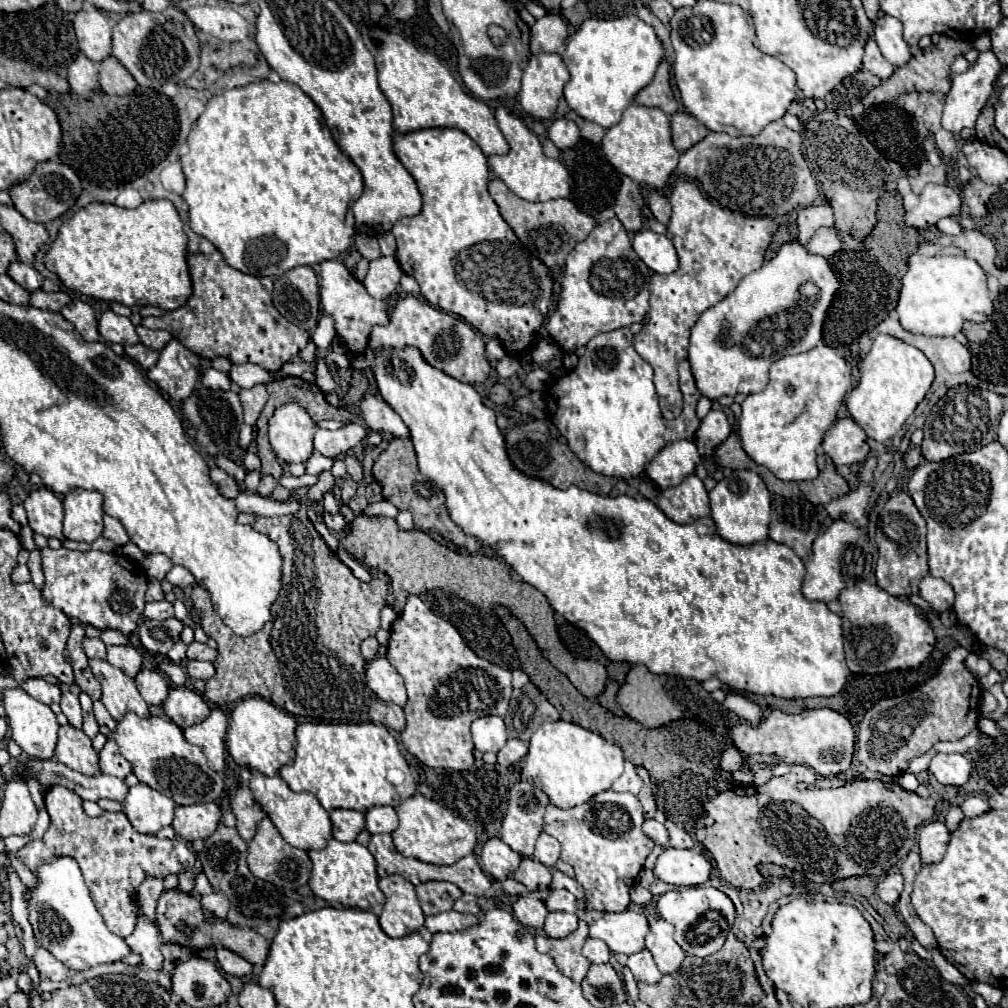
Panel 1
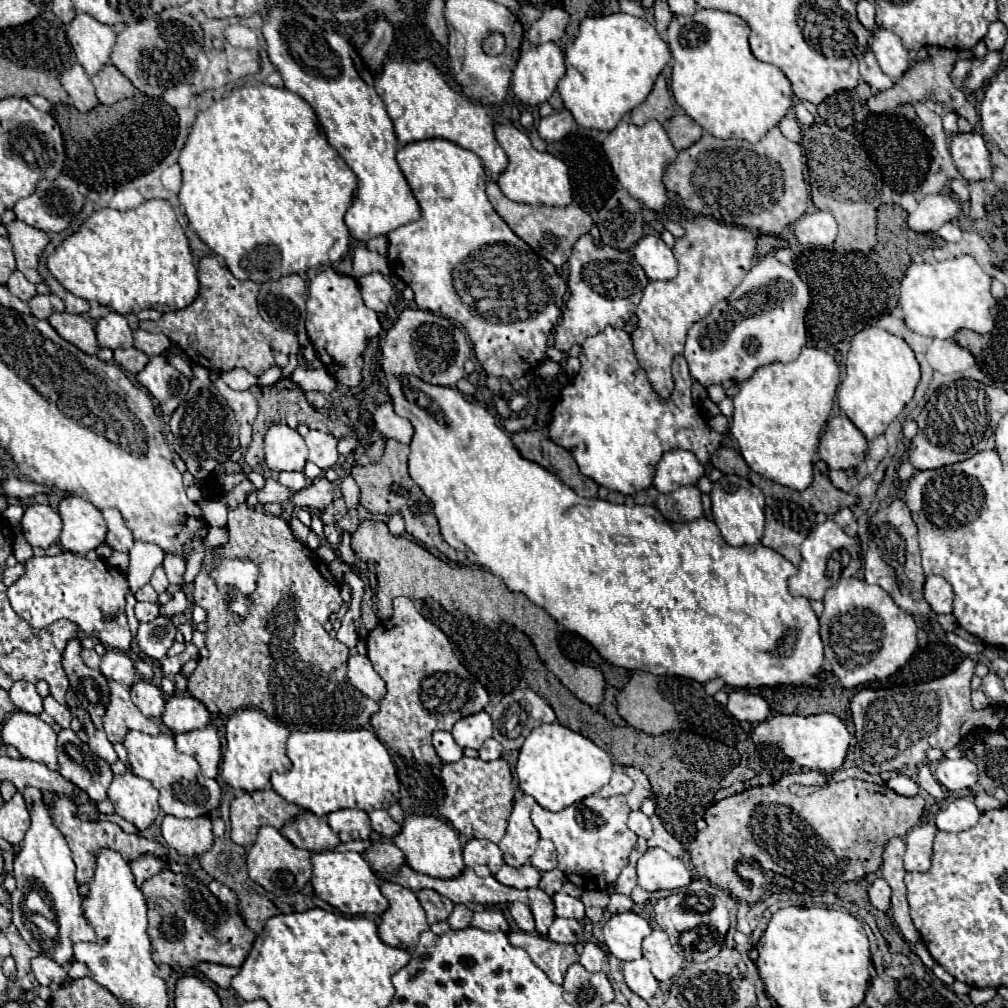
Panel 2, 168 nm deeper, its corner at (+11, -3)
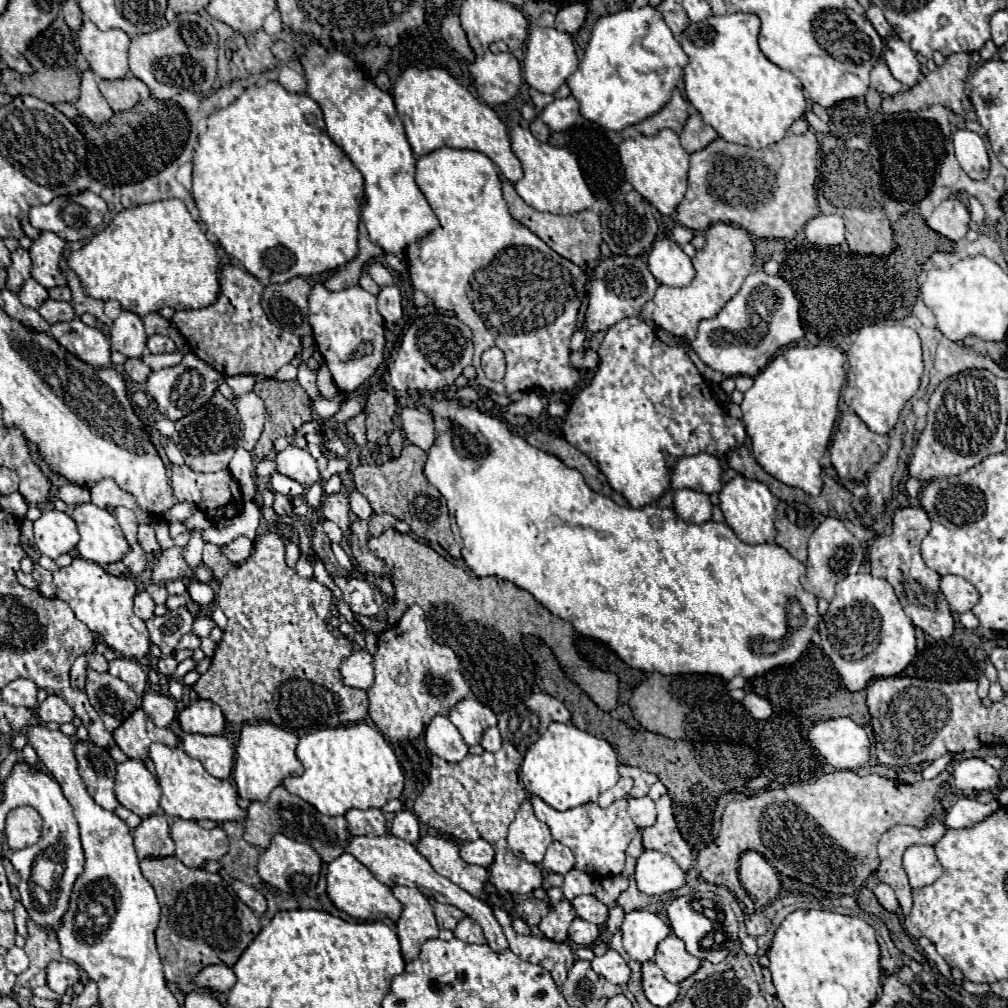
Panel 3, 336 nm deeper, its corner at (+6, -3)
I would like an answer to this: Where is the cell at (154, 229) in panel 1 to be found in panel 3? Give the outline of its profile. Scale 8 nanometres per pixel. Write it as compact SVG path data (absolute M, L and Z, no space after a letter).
M164 199L148 205L136 205L118 213L104 229L100 229L80 251L68 257L68 265L80 277L86 295L110 301L116 299L124 309L144 317L162 307L172 309L202 309L218 299L218 267L220 255L212 241L208 241L200 223L194 221L180 199Z

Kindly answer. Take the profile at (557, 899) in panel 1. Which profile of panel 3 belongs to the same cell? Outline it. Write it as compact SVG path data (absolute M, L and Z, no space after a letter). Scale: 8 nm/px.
M580 895L572 901L572 905L576 909L576 915L590 923L604 925L608 919L608 907L602 901L598 901L594 895Z

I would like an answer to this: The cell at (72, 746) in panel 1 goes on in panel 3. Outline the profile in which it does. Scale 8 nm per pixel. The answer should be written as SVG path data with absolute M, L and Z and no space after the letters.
M76 741L76 759L80 765L80 775L88 787L92 799L108 811L114 811L120 803L114 795L114 769L116 761L92 741Z

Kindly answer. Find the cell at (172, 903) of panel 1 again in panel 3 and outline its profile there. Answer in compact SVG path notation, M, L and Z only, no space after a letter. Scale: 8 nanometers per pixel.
M144 857L140 861L140 869L144 877L152 883L160 907L162 907L162 917L160 925L156 929L156 947L160 953L160 959L164 963L164 977L166 981L172 983L190 983L200 969L206 965L228 965L232 967L238 957L244 953L244 949L252 943L252 939L258 935L262 929L260 919L256 913L244 905L234 889L216 873L208 873L204 869L190 869L184 867L176 857Z

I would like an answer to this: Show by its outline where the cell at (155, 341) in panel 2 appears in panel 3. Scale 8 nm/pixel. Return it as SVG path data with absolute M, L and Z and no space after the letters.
M154 335L148 339L148 351L150 353L174 353L176 345L170 337L164 335Z

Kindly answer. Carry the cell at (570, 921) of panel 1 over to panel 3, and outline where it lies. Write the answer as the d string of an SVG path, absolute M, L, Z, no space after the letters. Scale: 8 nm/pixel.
M574 919L568 929L568 939L574 941L576 945L590 947L596 941L600 941L600 927L594 923L588 923L584 919Z

